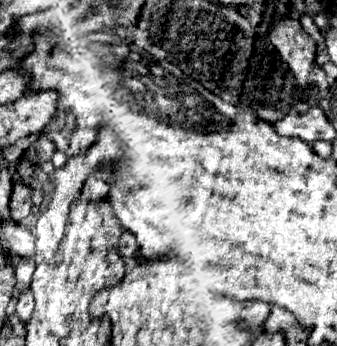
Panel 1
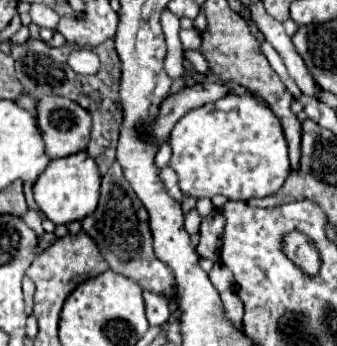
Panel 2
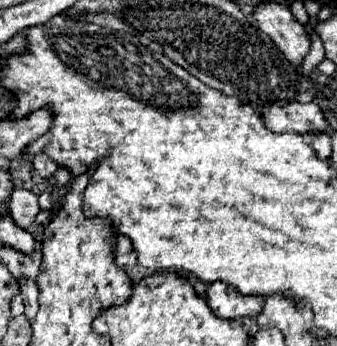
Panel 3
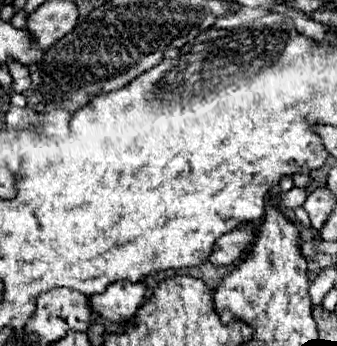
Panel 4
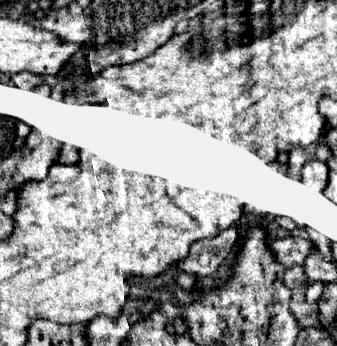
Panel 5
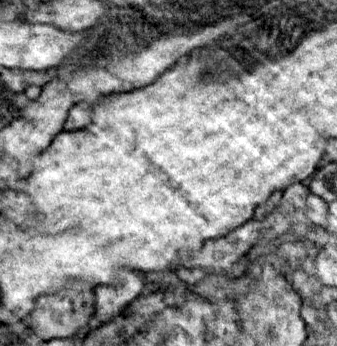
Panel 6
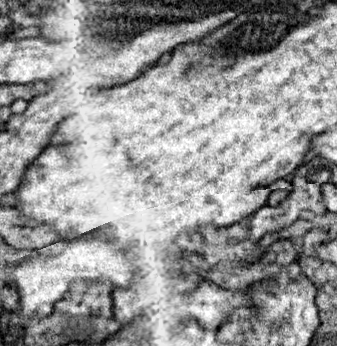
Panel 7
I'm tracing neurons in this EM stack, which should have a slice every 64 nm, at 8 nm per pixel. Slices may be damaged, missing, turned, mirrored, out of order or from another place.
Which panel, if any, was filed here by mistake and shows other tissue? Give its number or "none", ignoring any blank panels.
2

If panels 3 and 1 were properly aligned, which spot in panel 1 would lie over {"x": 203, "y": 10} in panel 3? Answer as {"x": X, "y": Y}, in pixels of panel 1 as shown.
{"x": 206, "y": 17}

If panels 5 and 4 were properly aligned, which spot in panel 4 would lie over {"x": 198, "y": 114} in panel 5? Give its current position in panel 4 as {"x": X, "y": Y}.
{"x": 200, "y": 153}

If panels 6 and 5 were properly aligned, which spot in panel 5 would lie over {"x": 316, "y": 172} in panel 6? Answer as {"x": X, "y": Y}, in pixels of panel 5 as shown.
{"x": 320, "y": 139}

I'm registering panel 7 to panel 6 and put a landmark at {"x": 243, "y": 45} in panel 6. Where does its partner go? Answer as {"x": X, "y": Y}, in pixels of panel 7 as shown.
{"x": 226, "y": 41}

